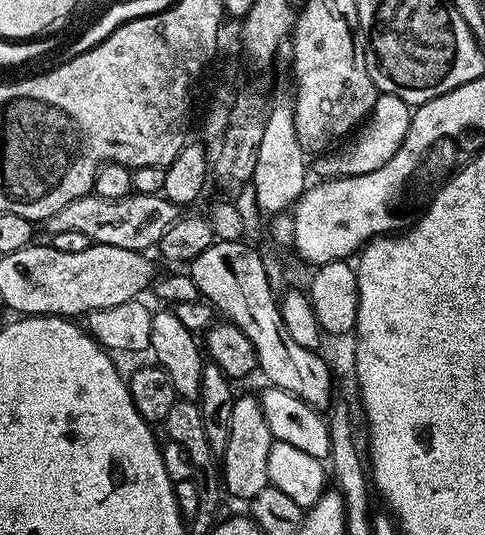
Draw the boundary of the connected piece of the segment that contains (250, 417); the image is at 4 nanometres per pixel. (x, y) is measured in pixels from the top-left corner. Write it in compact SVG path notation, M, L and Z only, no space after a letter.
M240 395L233 406L233 426L229 426L229 442L221 453L221 484L231 496L250 502L261 490L268 488L269 448L273 443L265 414L254 395Z

